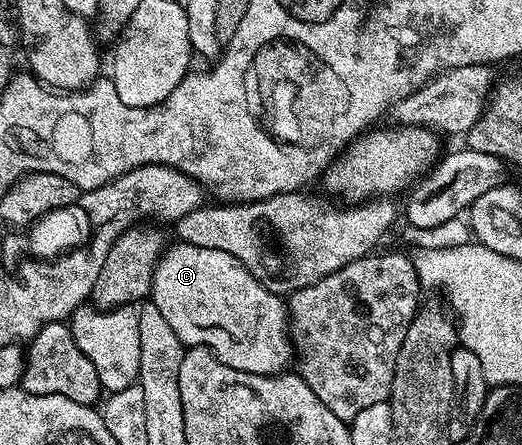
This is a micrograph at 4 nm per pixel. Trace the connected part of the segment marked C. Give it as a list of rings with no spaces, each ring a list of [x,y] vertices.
[[[179,241],[167,245],[154,269],[149,297],[152,304],[160,308],[168,324],[172,324],[172,330],[180,336],[183,346],[204,346],[228,368],[253,374],[280,374],[289,367],[286,366],[289,362],[291,365],[292,339],[288,329],[287,303],[264,288],[264,284],[260,284],[256,276],[252,276],[252,272],[228,252]]]

